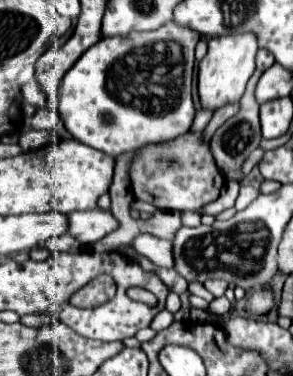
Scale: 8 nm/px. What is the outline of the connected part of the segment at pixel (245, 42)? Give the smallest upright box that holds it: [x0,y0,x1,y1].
[198,33,258,111]

